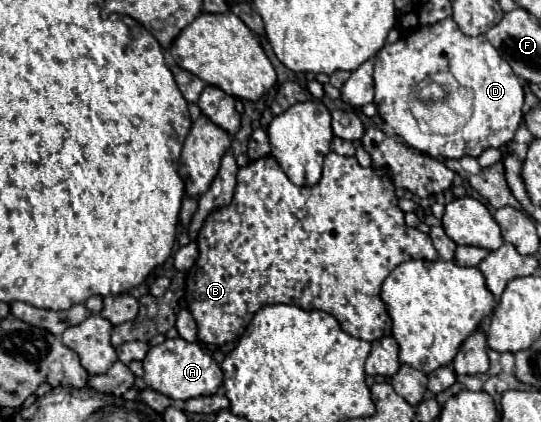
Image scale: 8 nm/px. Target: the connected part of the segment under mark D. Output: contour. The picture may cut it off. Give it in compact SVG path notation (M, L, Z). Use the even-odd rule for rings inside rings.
M451 17L439 21L437 25L420 26L413 33L402 36L393 45L385 45L375 55L373 63L375 63L373 77L375 77L377 107L369 103L363 107L363 113L367 117L373 117L379 109L383 121L391 125L393 131L399 137L403 137L403 141L413 149L429 157L441 155L445 159L461 159L465 155L479 157L481 151L489 147L503 147L515 137L515 131L523 119L521 113L523 87L519 79L515 77L509 63L499 57L499 53L493 49L493 45L489 45L489 41L483 35L465 37ZM437 73L453 73L463 87L469 87L475 93L473 117L457 133L449 133L449 135L431 133L425 123L413 119L411 113L413 95L417 95L417 99L421 101L433 101L433 103L447 97L445 87L441 87L439 81L429 79Z

